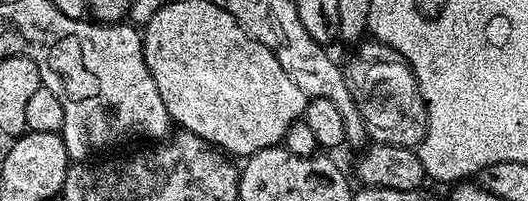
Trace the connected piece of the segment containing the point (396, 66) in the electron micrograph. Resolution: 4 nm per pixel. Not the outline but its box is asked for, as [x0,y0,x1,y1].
[344,38,426,149]

